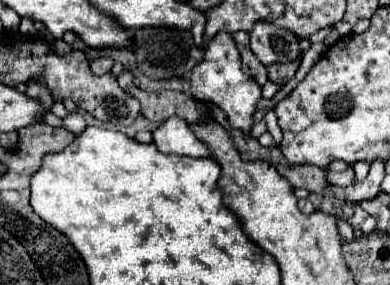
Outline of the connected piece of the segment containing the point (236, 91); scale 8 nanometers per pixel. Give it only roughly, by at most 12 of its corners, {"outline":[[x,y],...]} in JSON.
{"outline":[[230,33],[192,69],[192,97],[250,135],[260,85],[242,73]]}

